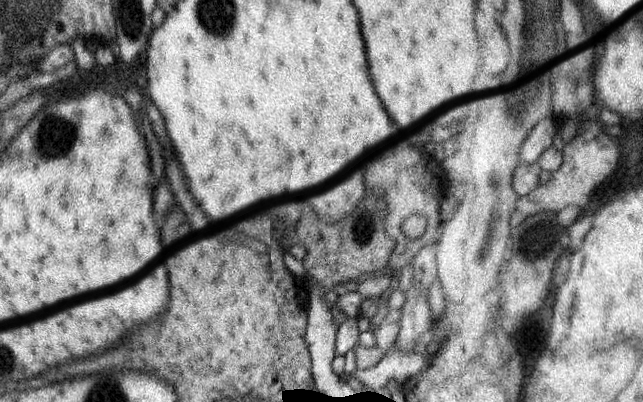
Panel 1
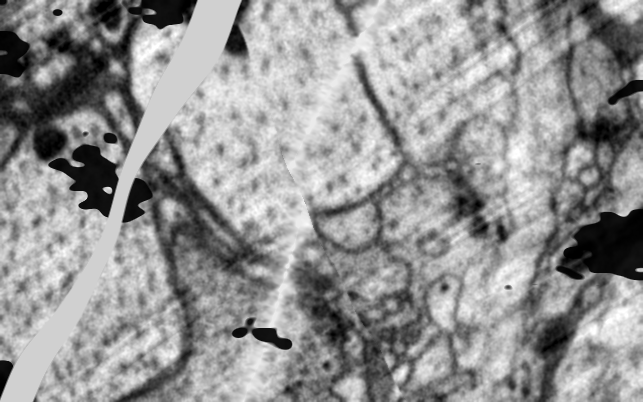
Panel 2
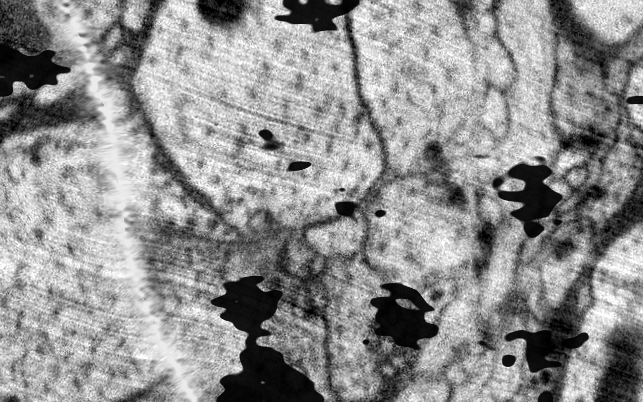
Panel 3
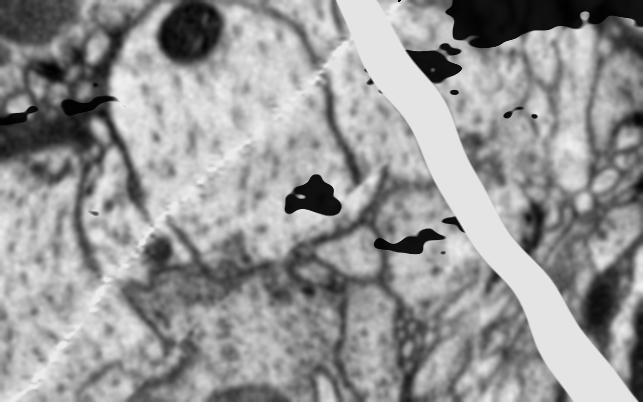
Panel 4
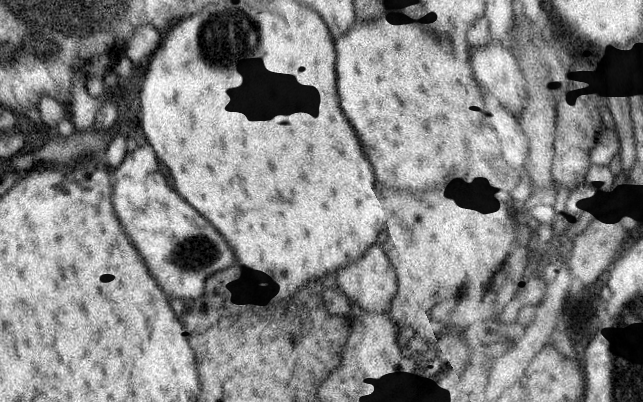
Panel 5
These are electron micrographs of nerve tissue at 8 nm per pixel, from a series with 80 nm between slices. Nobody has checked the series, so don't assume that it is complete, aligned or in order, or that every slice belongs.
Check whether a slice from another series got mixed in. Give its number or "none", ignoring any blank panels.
none

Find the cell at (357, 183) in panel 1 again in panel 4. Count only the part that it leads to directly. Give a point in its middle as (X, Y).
(358, 257)

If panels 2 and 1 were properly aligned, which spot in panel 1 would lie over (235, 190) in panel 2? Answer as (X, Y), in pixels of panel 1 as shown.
(227, 197)

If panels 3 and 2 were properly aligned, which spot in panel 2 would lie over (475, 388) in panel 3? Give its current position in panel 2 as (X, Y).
(481, 377)

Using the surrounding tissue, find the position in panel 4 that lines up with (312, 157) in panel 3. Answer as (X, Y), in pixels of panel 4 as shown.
(280, 181)

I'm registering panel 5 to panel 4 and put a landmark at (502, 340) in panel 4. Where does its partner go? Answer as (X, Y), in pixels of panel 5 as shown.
(505, 332)

